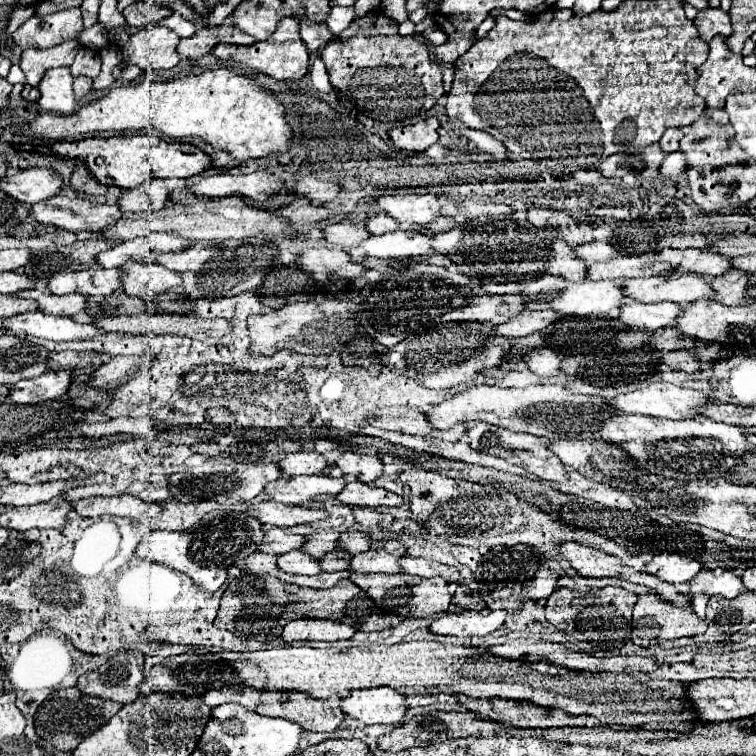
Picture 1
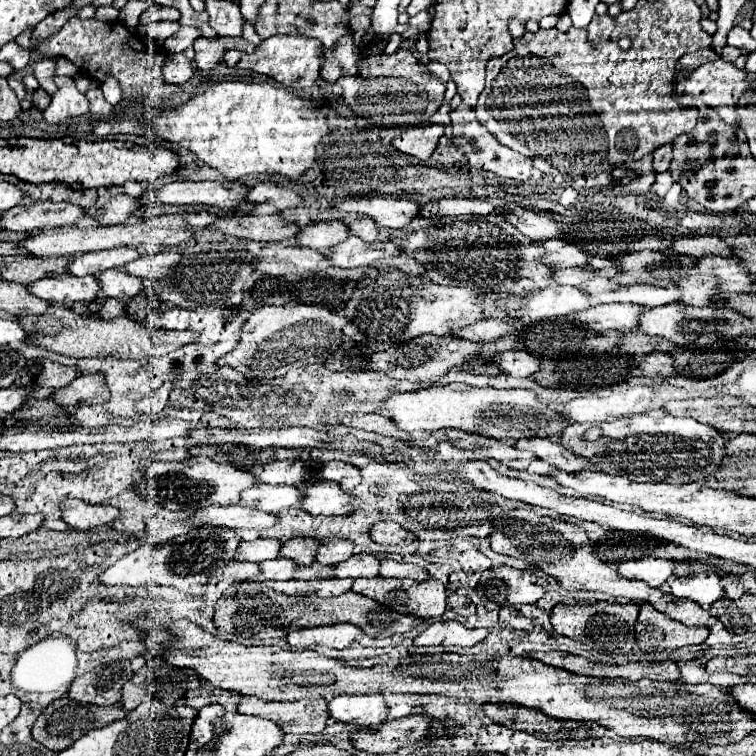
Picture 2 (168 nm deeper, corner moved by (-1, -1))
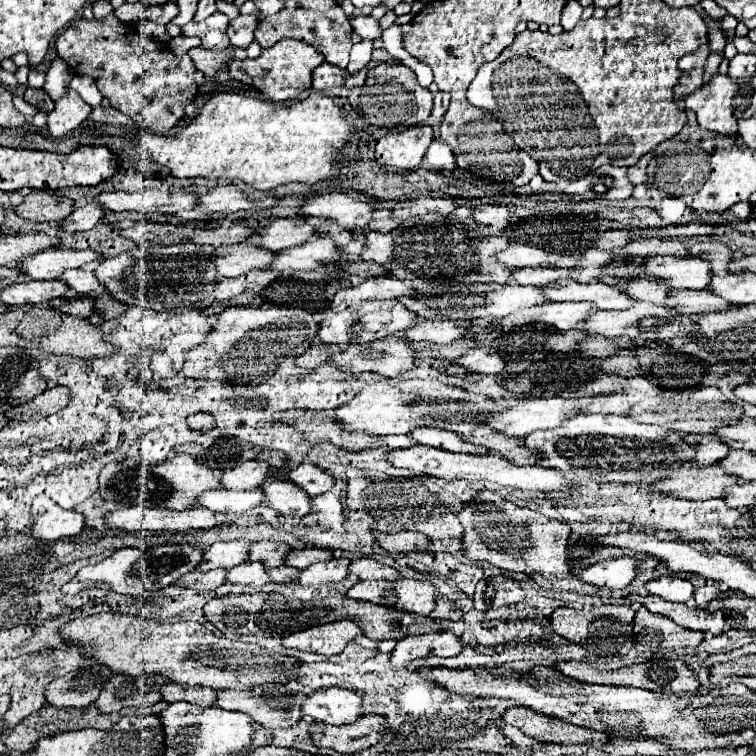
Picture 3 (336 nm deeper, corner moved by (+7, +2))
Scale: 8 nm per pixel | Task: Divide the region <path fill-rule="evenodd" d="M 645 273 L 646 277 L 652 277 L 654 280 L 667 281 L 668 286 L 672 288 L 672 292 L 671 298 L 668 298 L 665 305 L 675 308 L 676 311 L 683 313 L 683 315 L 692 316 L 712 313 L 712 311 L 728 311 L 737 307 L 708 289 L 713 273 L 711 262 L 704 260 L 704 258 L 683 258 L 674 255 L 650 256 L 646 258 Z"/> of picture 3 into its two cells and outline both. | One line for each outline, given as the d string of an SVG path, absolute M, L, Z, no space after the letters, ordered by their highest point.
M658 255L646 258L646 277L667 281L672 289L708 289L712 278L709 260L699 257L677 257Z
M672 289L671 298L668 298L665 305L690 316L712 311L728 311L737 307L709 289Z

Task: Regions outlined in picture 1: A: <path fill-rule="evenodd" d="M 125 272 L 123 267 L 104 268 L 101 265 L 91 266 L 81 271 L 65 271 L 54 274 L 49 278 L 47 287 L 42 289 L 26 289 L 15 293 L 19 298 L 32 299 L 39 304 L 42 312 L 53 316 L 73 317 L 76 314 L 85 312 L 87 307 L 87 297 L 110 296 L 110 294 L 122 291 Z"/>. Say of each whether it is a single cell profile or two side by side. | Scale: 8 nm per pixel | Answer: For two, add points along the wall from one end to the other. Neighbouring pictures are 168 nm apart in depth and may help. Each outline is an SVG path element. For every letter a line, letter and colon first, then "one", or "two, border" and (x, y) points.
A: two, border (47, 286), (57, 294), (81, 292), (87, 296)

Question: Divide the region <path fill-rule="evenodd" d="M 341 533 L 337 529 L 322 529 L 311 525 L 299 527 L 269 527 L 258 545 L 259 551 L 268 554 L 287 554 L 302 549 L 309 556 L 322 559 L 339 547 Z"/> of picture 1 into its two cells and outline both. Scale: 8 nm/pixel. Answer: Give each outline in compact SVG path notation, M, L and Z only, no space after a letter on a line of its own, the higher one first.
M311 524L300 525L293 530L295 533L306 536L306 542L301 549L314 558L322 559L324 555L339 547L341 533L337 529L322 529Z
M291 527L266 528L265 537L258 545L259 551L268 554L287 554L304 546L306 536L295 533Z

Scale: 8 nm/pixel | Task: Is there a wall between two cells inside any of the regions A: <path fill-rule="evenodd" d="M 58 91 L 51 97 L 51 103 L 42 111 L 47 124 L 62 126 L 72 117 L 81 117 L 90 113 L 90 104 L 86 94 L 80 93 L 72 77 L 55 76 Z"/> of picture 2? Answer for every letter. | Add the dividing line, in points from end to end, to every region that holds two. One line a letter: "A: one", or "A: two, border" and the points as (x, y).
A: one

